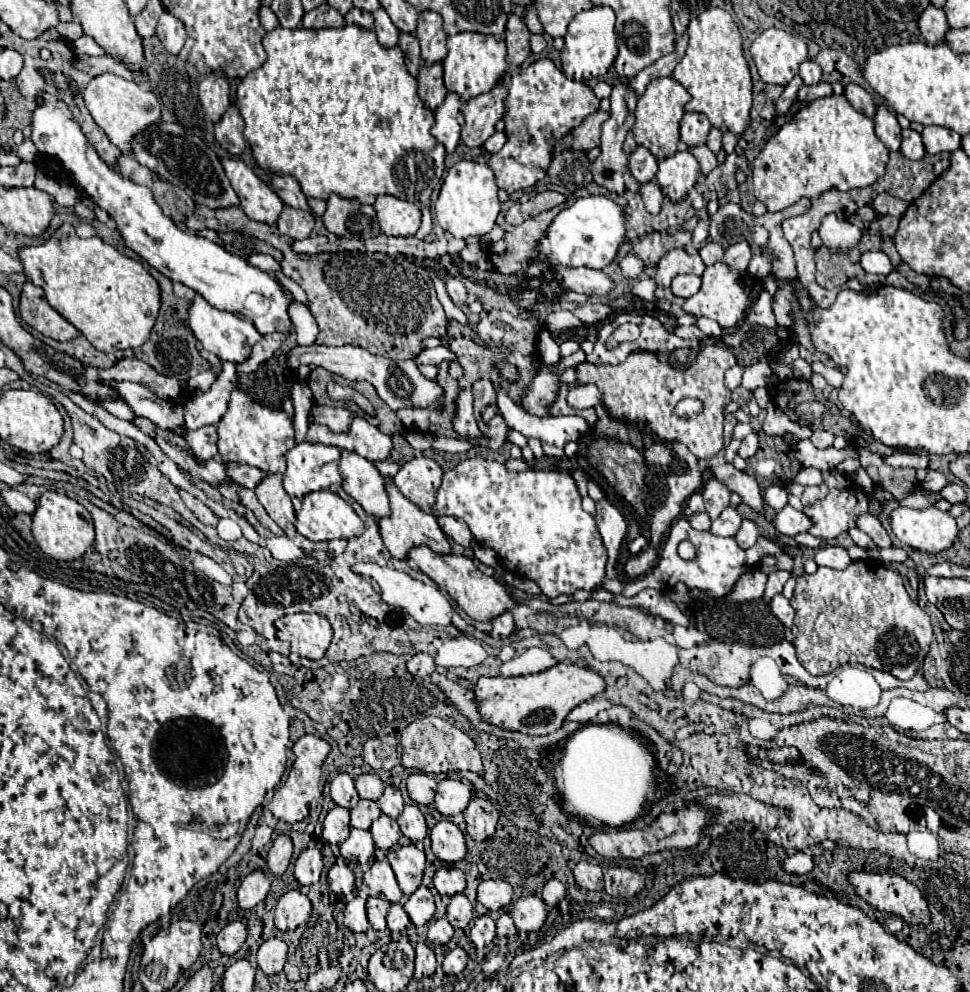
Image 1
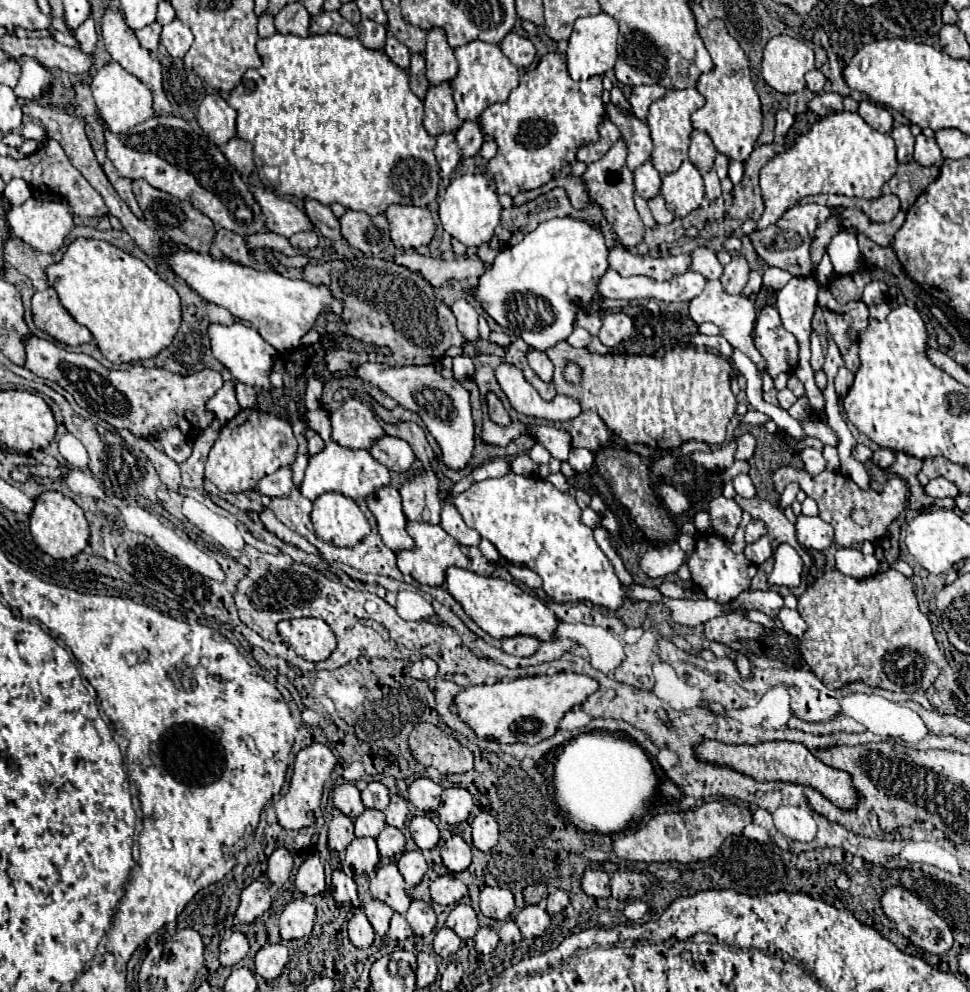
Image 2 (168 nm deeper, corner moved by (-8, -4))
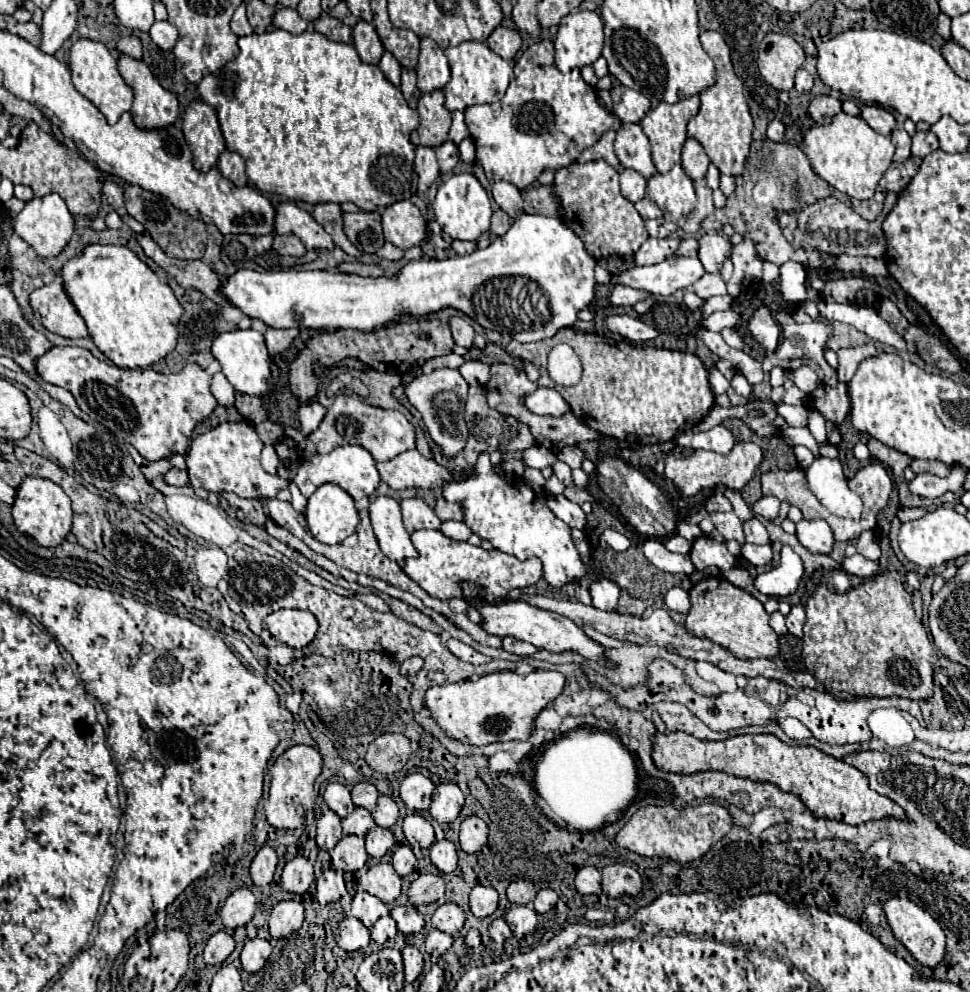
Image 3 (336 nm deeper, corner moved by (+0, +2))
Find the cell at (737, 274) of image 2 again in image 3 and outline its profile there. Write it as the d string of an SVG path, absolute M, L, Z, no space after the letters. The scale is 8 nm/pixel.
M705 274L695 284L691 284L687 290L689 292L695 292L703 300L707 300L711 296L727 294L727 288L725 288L725 282L723 282L721 274Z

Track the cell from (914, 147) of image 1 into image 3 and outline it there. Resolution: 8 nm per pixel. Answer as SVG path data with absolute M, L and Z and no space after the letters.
M917 132L913 136L913 146L911 146L913 156L925 158L927 154L931 154L937 148L939 148L939 142L937 142L937 138L935 138L933 132Z

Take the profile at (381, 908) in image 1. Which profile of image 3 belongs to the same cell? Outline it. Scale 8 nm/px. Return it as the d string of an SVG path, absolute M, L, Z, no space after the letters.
M357 890L357 894L353 896L351 914L355 918L359 918L367 928L371 928L381 916L389 914L389 908L387 908L387 904L379 902L379 898L367 894L365 890Z

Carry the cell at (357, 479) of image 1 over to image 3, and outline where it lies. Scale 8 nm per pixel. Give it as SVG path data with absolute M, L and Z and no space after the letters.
M377 496L369 506L369 516L371 516L375 536L379 540L381 552L389 560L401 564L407 558L419 556L409 538L409 532L401 522L401 508L397 500L389 496Z

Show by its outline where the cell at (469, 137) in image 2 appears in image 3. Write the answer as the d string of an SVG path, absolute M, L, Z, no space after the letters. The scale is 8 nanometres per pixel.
M449 140L449 142L445 142L443 146L439 146L435 152L437 152L437 162L439 162L441 174L449 174L449 172L455 168L455 164L459 162L457 146Z

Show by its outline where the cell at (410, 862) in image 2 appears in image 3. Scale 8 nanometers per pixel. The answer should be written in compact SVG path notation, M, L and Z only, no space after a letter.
M397 846L391 858L391 864L399 876L407 876L407 874L413 874L417 866L417 858L413 856L409 846Z

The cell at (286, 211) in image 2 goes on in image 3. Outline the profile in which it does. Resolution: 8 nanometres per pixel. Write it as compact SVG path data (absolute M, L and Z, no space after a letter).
M293 202L277 204L275 232L295 234L305 244L307 250L333 250L335 248L331 236L323 230L323 226L317 224L309 212L295 206Z

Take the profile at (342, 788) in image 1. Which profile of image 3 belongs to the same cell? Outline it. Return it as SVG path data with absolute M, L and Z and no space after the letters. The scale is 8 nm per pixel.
M339 782L329 784L329 786L325 788L323 798L325 798L327 806L329 806L339 818L345 818L347 814L351 814L351 812L355 810L349 790L347 790L343 784L339 784Z

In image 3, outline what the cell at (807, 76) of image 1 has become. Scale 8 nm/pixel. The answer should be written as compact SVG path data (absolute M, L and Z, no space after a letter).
M799 68L795 76L795 90L799 94L805 94L805 92L811 92L811 88L813 88L813 76L807 70Z

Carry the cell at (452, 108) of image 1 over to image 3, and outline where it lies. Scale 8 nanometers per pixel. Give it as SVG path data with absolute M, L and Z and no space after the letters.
M419 146L415 150L415 172L419 176L417 190L421 194L439 178L439 166L437 166L437 158L435 158L435 148Z

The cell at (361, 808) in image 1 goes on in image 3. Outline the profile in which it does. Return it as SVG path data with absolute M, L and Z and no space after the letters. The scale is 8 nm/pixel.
M355 808L347 818L343 818L343 834L355 834L365 836L375 826L375 820L371 818L371 812L363 808Z

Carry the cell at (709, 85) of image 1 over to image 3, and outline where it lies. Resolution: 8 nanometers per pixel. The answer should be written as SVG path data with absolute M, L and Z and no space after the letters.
M701 32L701 44L709 58L715 62L717 68L717 82L715 86L701 92L701 110L699 114L689 122L689 136L695 138L707 152L711 164L719 168L721 174L729 176L741 176L745 172L745 164L749 160L749 146L751 146L751 134L753 134L753 118L749 114L749 106L743 96L743 84L733 72L733 64L729 58L729 48L723 42L721 34L715 32Z

